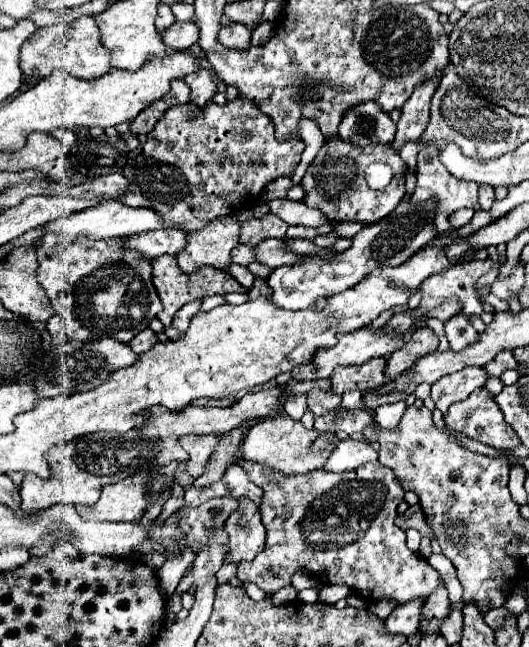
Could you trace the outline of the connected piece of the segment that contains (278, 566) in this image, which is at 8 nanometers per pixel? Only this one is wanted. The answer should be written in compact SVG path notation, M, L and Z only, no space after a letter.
M240 461L248 477L264 489L264 499L260 505L262 523L266 527L266 547L250 563L240 563L236 577L240 581L250 581L258 585L268 597L290 585L290 579L298 571L312 571L314 577L324 583L342 583L352 591L360 591L366 601L394 601L398 607L416 599L428 599L440 585L444 585L440 573L428 565L416 553L406 547L406 535L394 525L396 507L404 499L404 489L396 481L390 469L384 469L378 461L364 465L352 473L328 473L324 469L310 471L296 477L272 477L272 473L262 473L264 467Z

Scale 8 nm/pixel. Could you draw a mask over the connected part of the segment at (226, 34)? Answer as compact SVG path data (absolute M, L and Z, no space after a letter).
M232 23L230 27L222 27L222 29L220 29L218 41L220 41L222 45L226 45L228 49L242 49L242 51L244 51L244 49L248 49L248 45L250 45L250 35L252 35L252 31L250 31L248 27Z

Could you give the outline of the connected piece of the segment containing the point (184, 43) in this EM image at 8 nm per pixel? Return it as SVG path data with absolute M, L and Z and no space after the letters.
M192 21L186 23L174 23L164 35L162 41L168 49L188 49L198 41L198 27Z

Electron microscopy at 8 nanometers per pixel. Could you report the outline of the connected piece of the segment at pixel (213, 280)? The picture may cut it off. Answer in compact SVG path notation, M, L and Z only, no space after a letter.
M158 257L158 259L152 259L152 279L154 279L154 287L164 303L164 311L158 313L158 319L162 321L164 327L170 327L172 325L172 319L174 319L174 313L184 307L186 303L190 301L196 301L196 299L204 299L204 297L210 297L210 295L226 295L230 291L238 291L238 293L244 293L246 289L228 273L228 271L218 271L218 269L202 269L200 273L194 273L194 275L188 275L184 271L180 271L178 263L176 263L176 257Z

